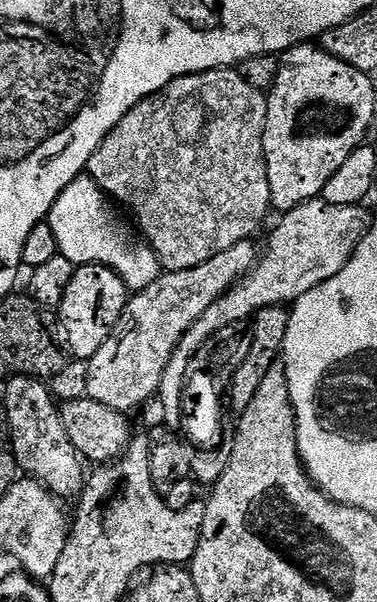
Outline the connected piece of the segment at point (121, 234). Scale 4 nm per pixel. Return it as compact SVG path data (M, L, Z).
M85 173L66 185L58 201L54 201L46 222L57 239L59 254L77 265L97 263L109 267L111 271L118 273L118 277L122 277L129 292L135 293L154 285L162 268L159 257L147 239L119 213L121 214L117 204Z

